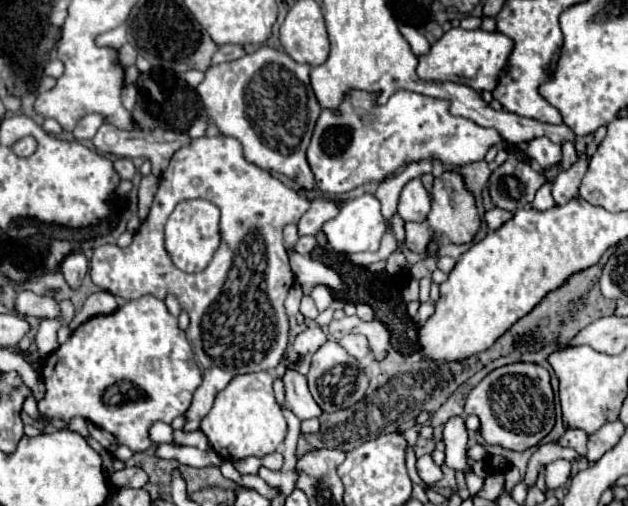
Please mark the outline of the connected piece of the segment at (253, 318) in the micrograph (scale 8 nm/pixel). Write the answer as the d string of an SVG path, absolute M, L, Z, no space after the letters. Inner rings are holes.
M219 135L219 137L201 137L195 139L191 145L181 147L169 167L165 169L163 177L159 179L159 191L155 193L151 211L147 221L137 229L133 243L125 249L111 249L111 245L97 247L89 269L91 269L91 279L95 285L101 289L119 295L127 301L139 299L141 295L149 293L159 299L163 299L167 293L173 293L181 307L189 313L191 325L187 327L187 341L193 347L197 365L203 373L203 381L197 387L191 407L185 413L185 433L197 431L203 417L209 413L213 407L213 399L227 383L241 373L251 373L251 371L267 371L279 365L285 347L287 347L287 335L289 335L289 319L285 313L285 297L289 289L295 283L287 249L283 247L283 227L293 223L297 225L301 215L309 209L309 199L305 195L299 195L297 191L285 187L277 177L267 173L265 169L259 169L257 165L249 163L243 157L243 147L237 139ZM185 199L209 199L221 209L221 245L215 251L215 257L203 269L201 273L185 273L177 269L165 251L165 223L169 215L173 213L175 205Z

